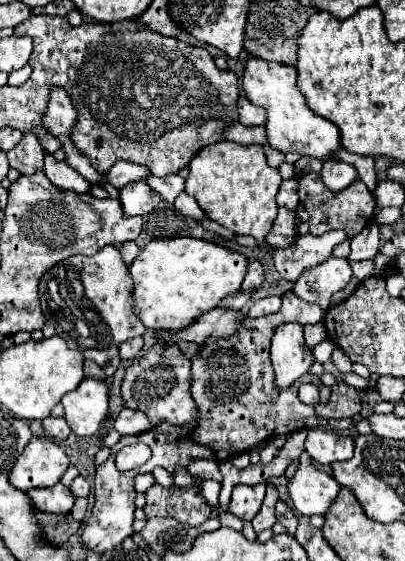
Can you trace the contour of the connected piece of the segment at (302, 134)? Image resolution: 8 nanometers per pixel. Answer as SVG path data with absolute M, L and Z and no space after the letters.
M249 57L245 75L243 75L243 91L249 101L267 109L267 137L273 149L281 153L299 153L311 159L329 161L333 153L341 151L339 127L325 117L315 115L307 103L303 101L303 93L295 85L297 69L291 65L275 65L267 61L259 61Z

